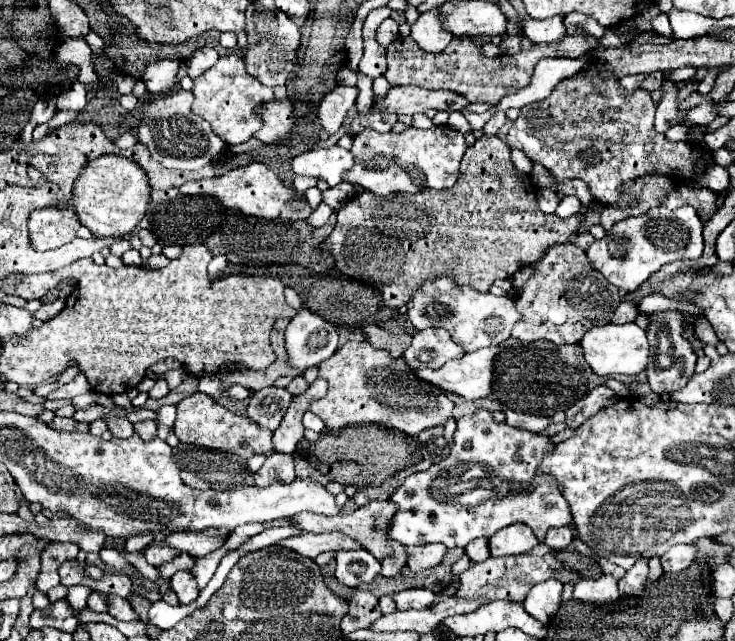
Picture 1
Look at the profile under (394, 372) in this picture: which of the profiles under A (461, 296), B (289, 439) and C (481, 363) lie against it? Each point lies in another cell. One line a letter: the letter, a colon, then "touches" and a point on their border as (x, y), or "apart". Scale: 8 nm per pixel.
A: apart
B: touches (321, 396)
C: touches (429, 382)

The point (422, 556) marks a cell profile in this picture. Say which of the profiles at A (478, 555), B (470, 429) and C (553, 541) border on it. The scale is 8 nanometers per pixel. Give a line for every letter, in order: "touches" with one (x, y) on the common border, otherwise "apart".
A: apart
B: touches (429, 544)
C: apart

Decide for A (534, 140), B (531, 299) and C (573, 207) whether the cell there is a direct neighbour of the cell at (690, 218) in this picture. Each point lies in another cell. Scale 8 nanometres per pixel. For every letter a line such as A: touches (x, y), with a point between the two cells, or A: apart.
A: touches (681, 206)
B: touches (600, 273)
C: apart

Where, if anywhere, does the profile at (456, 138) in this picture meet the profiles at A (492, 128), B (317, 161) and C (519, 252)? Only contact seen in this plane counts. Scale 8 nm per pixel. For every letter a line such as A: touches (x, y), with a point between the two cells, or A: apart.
A: apart
B: touches (351, 166)
C: touches (422, 189)

